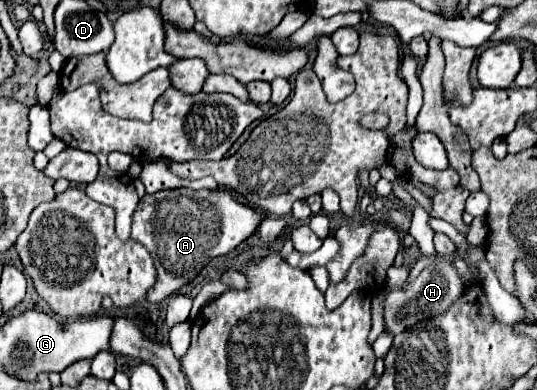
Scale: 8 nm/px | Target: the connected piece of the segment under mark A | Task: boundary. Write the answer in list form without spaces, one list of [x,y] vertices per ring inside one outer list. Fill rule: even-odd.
[[[175,188],[145,194],[133,214],[131,238],[141,242],[155,260],[159,278],[147,292],[149,302],[161,302],[183,284],[191,282],[211,258],[229,254],[247,240],[263,220],[253,208],[239,204],[227,190],[189,190]]]

